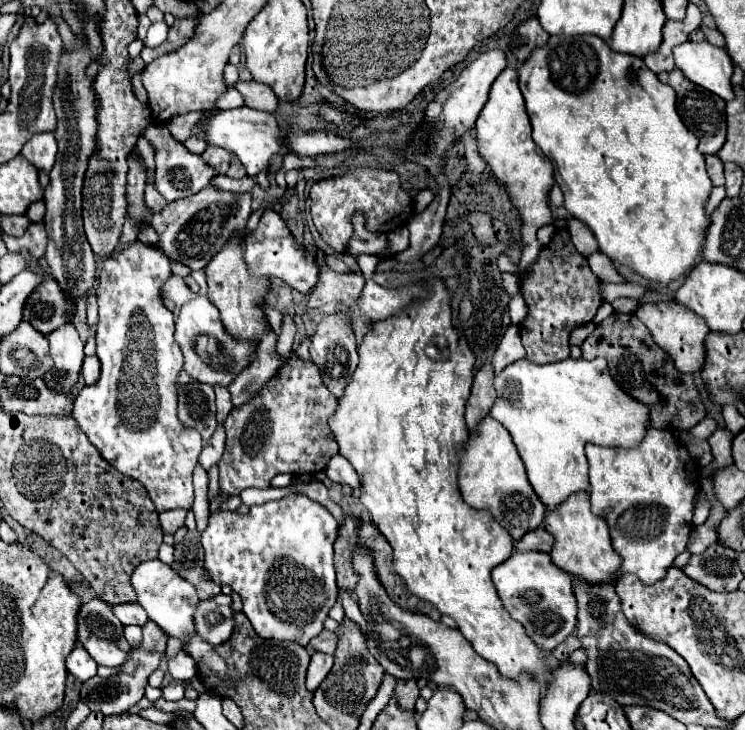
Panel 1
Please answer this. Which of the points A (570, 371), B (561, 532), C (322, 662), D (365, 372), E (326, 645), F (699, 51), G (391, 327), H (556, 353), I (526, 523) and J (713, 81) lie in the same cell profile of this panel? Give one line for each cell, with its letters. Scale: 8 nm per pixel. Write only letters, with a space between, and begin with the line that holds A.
A
B
C
D G
E
F J
H
I

